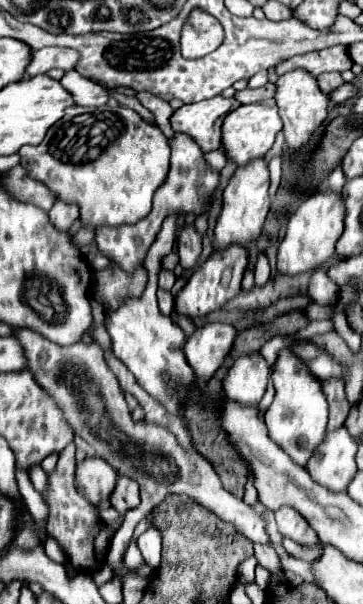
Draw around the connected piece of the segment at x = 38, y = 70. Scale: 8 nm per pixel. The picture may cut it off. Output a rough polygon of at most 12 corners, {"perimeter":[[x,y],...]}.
{"perimeter":[[43,48],[31,54],[27,76],[73,70],[77,50]]}

